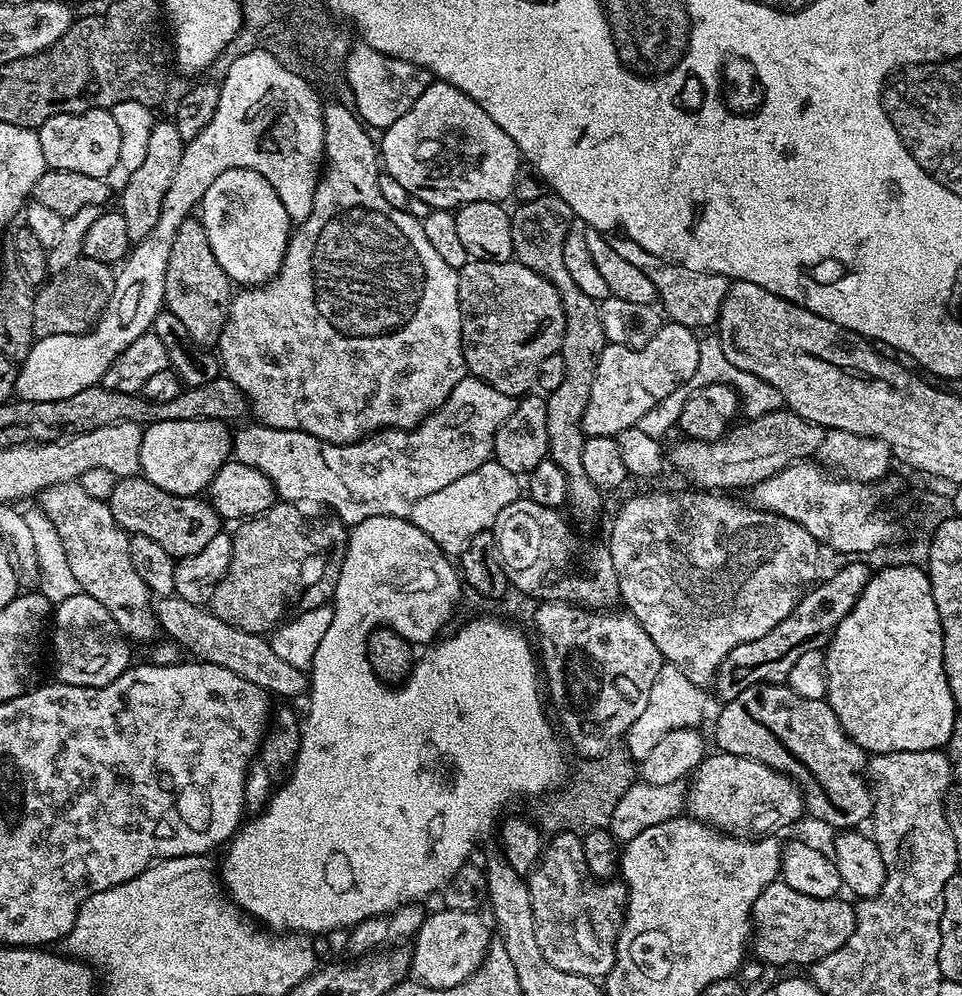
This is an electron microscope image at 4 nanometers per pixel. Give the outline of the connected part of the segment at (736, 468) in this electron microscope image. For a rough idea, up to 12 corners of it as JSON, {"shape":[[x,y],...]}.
{"shape":[[784,406],[673,464],[702,490],[751,490],[813,457],[826,431]]}

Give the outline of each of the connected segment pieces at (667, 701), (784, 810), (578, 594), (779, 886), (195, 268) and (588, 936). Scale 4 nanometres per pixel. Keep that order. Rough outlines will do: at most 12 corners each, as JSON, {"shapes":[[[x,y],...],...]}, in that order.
{"shapes":[[[666,662],[624,736],[644,760],[672,729],[699,727],[723,703]],[[705,755],[687,785],[693,820],[780,834],[804,789],[754,758]],[[513,498],[494,518],[506,578],[533,601],[621,603],[607,543]],[[776,879],[752,907],[764,964],[817,964],[854,934],[844,898]],[[203,219],[173,234],[163,307],[217,343],[234,285]],[[577,833],[527,877],[542,958],[603,978],[628,888],[599,881]]]}

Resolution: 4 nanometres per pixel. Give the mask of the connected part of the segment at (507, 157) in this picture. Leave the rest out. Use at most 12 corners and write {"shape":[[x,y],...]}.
{"shape":[[433,79],[383,129],[387,175],[431,208],[507,201],[522,157]]}

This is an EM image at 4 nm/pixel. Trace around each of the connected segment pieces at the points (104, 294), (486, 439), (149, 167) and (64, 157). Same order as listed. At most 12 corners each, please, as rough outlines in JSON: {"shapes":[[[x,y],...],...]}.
{"shapes":[[[82,255],[36,288],[37,337],[87,332],[113,265]],[[468,374],[350,444],[252,422],[232,456],[351,526],[493,459],[513,397]],[[157,119],[118,210],[129,241],[154,230],[185,142]],[[111,111],[39,126],[48,168],[108,178],[120,159]]]}

